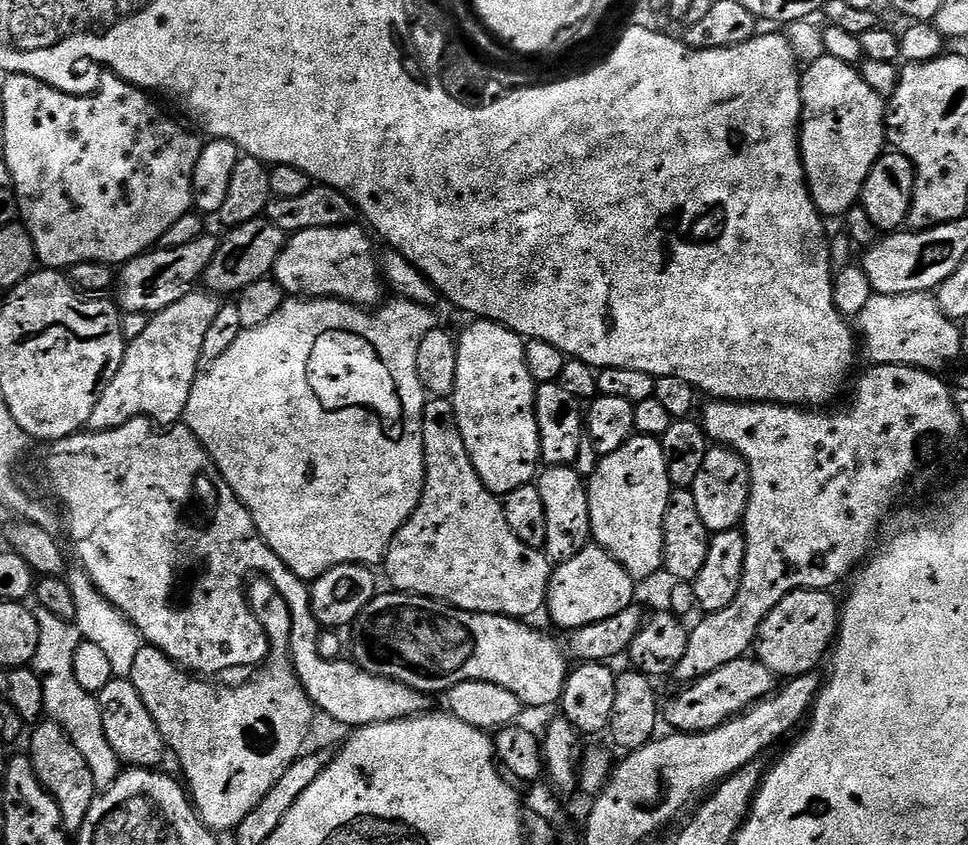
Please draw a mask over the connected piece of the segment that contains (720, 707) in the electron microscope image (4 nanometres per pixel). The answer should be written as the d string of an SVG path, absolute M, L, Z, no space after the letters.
M741 658L714 670L709 676L689 683L685 692L680 692L668 704L669 729L680 734L709 732L722 726L727 720L735 720L753 705L769 695L770 673L765 664L756 658Z

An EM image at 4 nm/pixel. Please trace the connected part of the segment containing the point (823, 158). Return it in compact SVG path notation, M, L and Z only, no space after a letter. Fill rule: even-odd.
M827 54L803 69L800 97L804 103L800 158L804 161L808 195L816 203L817 212L825 217L843 217L857 207L870 170L885 151L885 101L866 86L853 65Z

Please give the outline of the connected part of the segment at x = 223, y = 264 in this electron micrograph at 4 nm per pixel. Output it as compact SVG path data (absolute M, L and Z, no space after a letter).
M267 218L251 220L223 234L224 240L222 236L217 243L214 258L210 258L210 264L206 266L202 277L203 287L213 294L238 294L246 286L265 279L276 265L276 259L283 250L286 239L284 231Z

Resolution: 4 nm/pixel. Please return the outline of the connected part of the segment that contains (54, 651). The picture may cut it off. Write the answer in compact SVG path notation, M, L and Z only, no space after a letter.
M44 608L35 609L38 622L38 650L34 661L36 677L42 682L42 698L44 711L51 719L63 728L64 733L74 742L78 754L86 760L90 775L94 778L97 793L105 792L122 775L122 765L110 750L110 742L106 742L106 730L102 730L102 712L95 695L82 686L74 678L74 654L82 642L80 631L75 623L62 618L54 618Z

